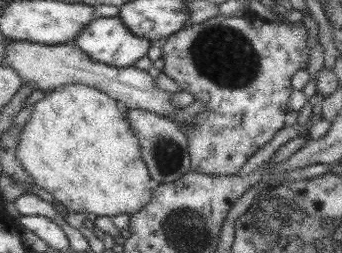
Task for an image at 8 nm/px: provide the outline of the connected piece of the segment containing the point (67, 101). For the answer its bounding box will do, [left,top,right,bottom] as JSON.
[16,84,155,217]

